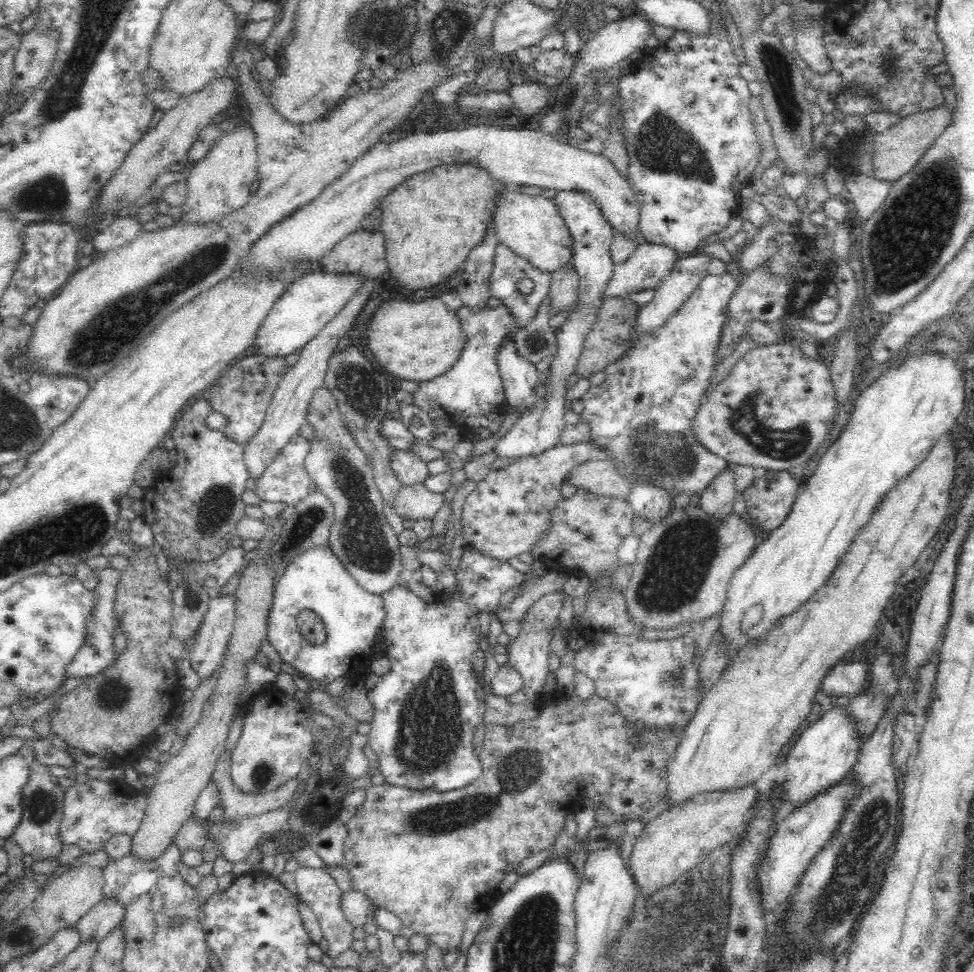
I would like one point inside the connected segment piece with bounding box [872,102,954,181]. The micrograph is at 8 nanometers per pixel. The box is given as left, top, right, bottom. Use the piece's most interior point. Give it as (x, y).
(898, 149)

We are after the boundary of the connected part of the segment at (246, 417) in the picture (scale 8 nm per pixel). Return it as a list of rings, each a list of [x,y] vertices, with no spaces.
[[[253,353],[243,355],[222,371],[215,382],[204,389],[199,396],[209,400],[214,410],[227,418],[223,433],[245,445],[260,430],[265,419],[265,410],[268,410],[272,397],[289,368],[284,356]]]

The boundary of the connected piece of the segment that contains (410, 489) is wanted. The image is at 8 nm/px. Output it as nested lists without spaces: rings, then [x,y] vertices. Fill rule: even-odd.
[[[425,483],[401,485],[394,500],[393,510],[400,518],[432,520],[445,502],[444,494],[432,492]]]

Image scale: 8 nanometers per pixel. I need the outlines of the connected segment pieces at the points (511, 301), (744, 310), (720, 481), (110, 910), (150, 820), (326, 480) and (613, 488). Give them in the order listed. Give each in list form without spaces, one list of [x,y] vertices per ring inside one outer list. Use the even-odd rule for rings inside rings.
[[[498,243],[495,248],[493,258],[493,270],[488,278],[488,287],[490,287],[491,297],[502,301],[502,305],[512,315],[512,323],[514,327],[524,328],[537,315],[538,309],[549,297],[549,286],[551,285],[551,273],[542,272],[532,267],[526,259],[518,256],[514,251],[511,251],[505,244]],[[522,278],[530,278],[534,282],[534,288],[530,294],[523,294],[518,290],[516,284]]]
[[[762,266],[755,268],[747,277],[744,277],[736,287],[733,296],[728,303],[728,310],[724,316],[724,324],[720,332],[720,342],[716,348],[716,364],[726,360],[741,341],[741,338],[747,332],[747,324],[750,321],[762,321],[765,323],[776,323],[783,314],[785,304],[790,298],[790,284],[792,277],[776,277],[776,275],[768,275],[766,269]]]
[[[728,464],[704,488],[699,502],[700,507],[710,516],[724,519],[733,512],[736,493],[734,471],[732,465]]]
[[[104,897],[96,906],[93,906],[75,924],[78,931],[78,944],[84,941],[99,943],[124,916],[124,907],[112,897]]]
[[[268,553],[264,558],[256,560],[243,570],[242,580],[235,592],[236,618],[229,646],[223,656],[223,667],[219,670],[214,694],[210,696],[202,711],[201,719],[190,730],[185,738],[181,751],[171,756],[168,762],[160,766],[160,772],[155,774],[156,783],[145,795],[147,798],[146,812],[138,830],[130,835],[130,853],[140,861],[157,859],[170,845],[175,842],[180,827],[192,817],[193,808],[202,789],[211,782],[216,762],[224,746],[226,734],[232,718],[241,710],[242,704],[236,703],[236,696],[246,686],[246,672],[244,664],[254,660],[256,650],[260,649],[262,640],[267,636],[267,620],[272,605],[275,580],[271,576],[267,561]]]
[[[325,386],[314,391],[306,420],[312,424],[315,434],[305,467],[317,491],[325,494],[334,508],[334,521],[326,546],[366,592],[375,595],[388,592],[397,584],[402,572],[400,543],[385,516],[383,499],[368,457],[348,433],[338,403]]]
[[[607,458],[590,459],[576,465],[566,474],[566,480],[575,487],[581,487],[598,496],[628,500],[631,490],[630,481]]]

